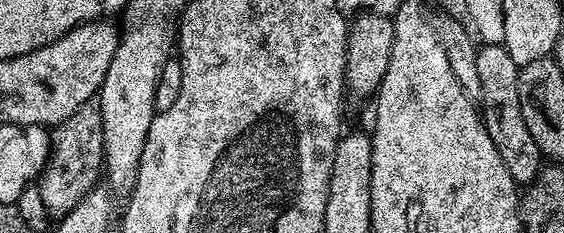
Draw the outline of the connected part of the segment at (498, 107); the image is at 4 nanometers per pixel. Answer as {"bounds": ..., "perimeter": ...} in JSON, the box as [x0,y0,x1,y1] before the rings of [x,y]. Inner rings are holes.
{"bounds":[476,44,544,186],"perimeter":[[[482,44],[477,51],[476,65],[482,91],[480,97],[482,124],[488,130],[488,138],[496,142],[496,150],[500,150],[500,158],[504,158],[504,166],[508,166],[508,174],[512,174],[515,184],[528,186],[544,167],[544,157],[540,146],[536,146],[528,125],[524,123],[524,110],[520,110],[518,89],[520,66],[512,62],[512,54],[508,54],[505,44]]]}

